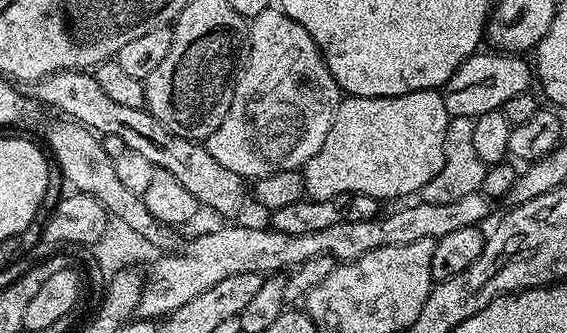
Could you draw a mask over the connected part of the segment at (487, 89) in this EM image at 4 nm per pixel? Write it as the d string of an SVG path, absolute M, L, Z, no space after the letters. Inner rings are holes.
M480 50L470 56L448 78L441 91L449 115L476 117L502 109L509 98L528 91L533 84L533 68L522 55L500 54L498 51ZM499 55L499 56L498 56Z

